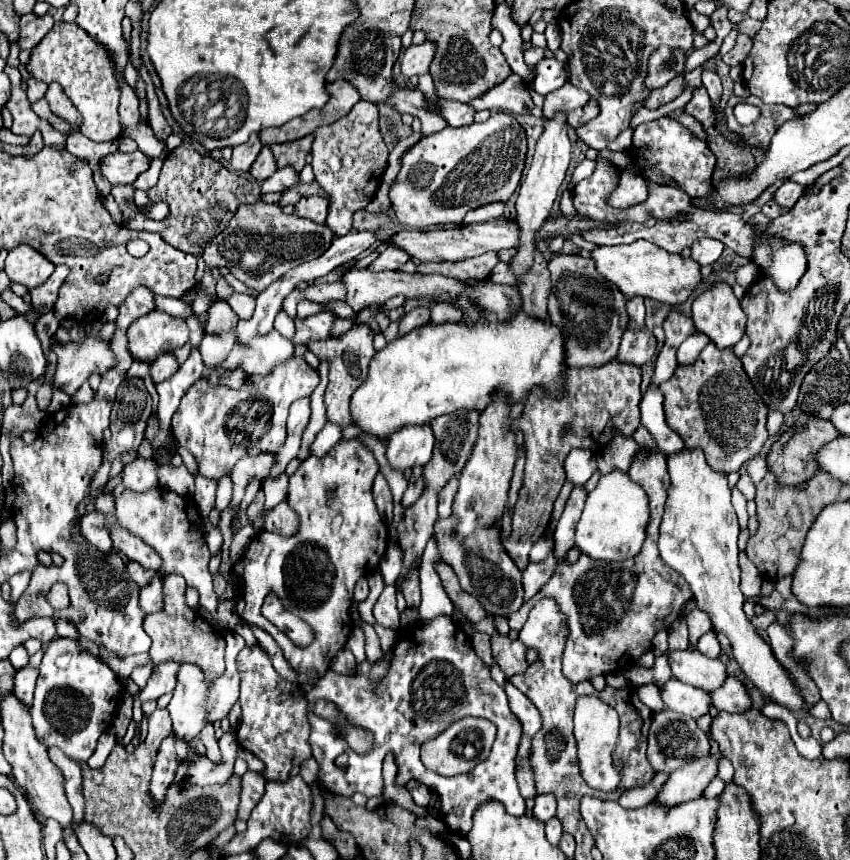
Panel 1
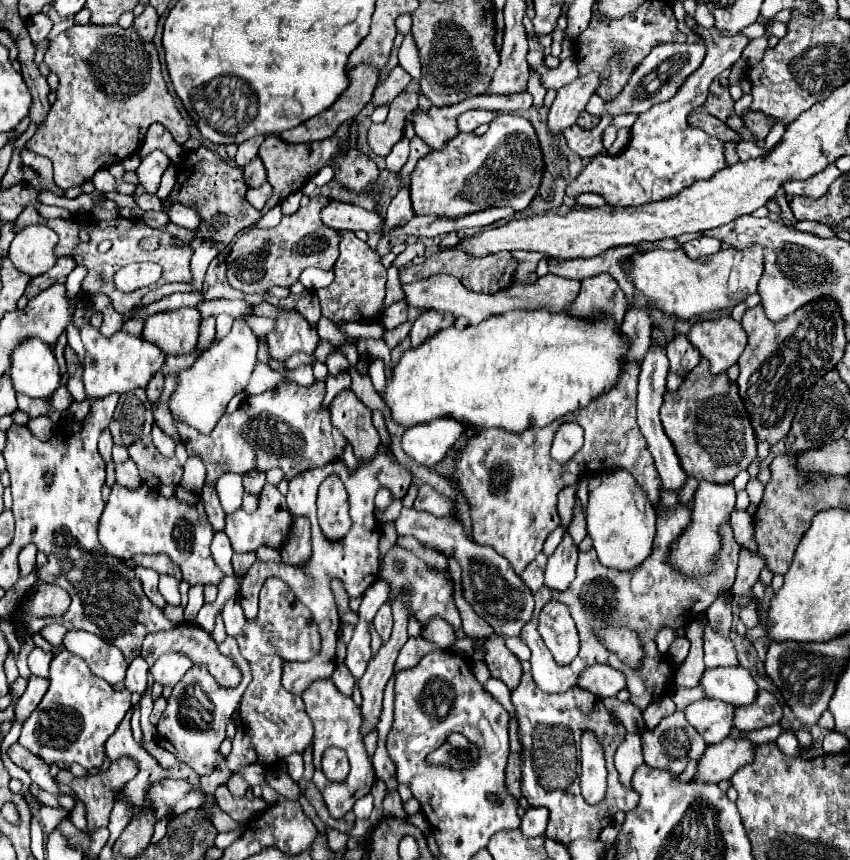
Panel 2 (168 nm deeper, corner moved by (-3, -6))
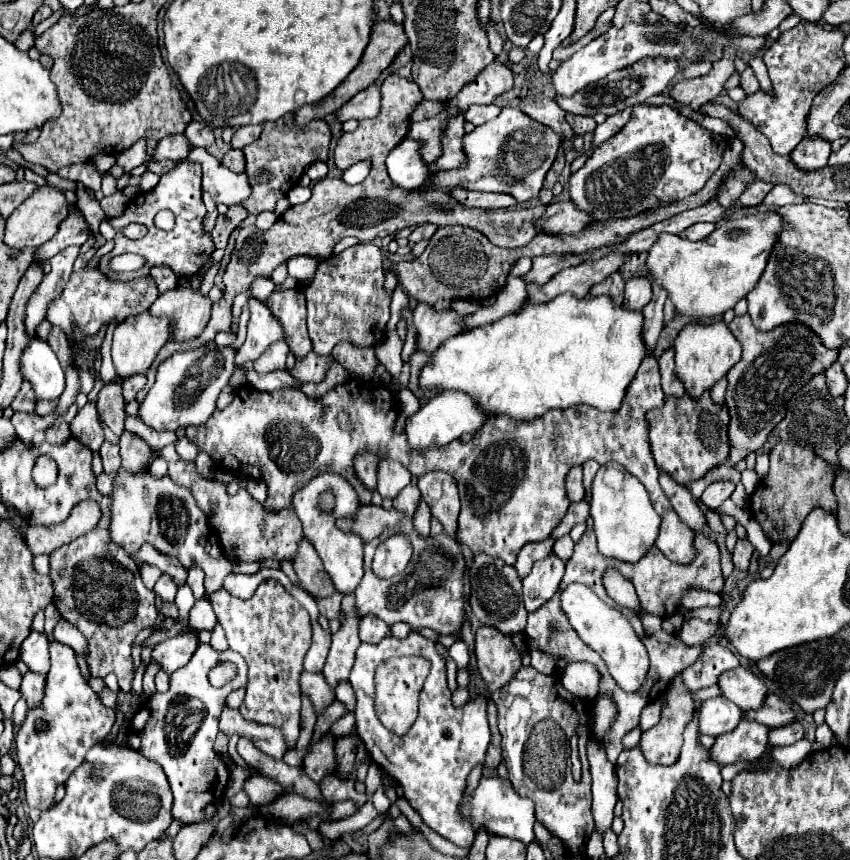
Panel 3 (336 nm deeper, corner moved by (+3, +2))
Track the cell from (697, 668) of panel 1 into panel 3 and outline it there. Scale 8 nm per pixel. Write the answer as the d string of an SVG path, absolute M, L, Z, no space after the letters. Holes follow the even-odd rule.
M742 666L724 672L724 676L720 676L718 686L722 688L722 696L738 704L744 712L758 710L768 694L764 680Z

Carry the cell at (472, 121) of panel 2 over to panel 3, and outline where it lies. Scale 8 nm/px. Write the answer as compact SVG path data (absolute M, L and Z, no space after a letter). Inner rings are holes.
M488 104L488 106L472 106L472 108L466 112L464 118L466 118L468 122L472 122L474 126L482 126L482 124L494 120L500 112L502 112L502 110L500 110L498 106L494 106L494 104Z

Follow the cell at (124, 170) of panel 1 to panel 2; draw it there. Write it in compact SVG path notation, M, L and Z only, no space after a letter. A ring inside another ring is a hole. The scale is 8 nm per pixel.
M154 150L150 152L138 166L136 170L136 176L138 176L138 182L146 188L148 194L154 194L158 190L158 184L160 184L160 176L164 172L164 168L170 164L170 158L162 152L162 150Z

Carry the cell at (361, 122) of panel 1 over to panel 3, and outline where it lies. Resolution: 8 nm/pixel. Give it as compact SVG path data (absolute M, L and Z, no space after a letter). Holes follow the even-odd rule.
M370 242L356 244L334 256L330 262L324 262L304 294L308 306L308 334L314 354L328 356L340 342L350 342L358 348L382 342L386 322L390 320L392 296L384 290L382 252L378 246Z

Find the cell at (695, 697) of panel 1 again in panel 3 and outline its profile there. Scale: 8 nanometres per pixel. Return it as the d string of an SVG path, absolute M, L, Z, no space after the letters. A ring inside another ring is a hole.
M724 696L710 698L700 708L700 732L720 736L732 732L742 720L742 710Z

